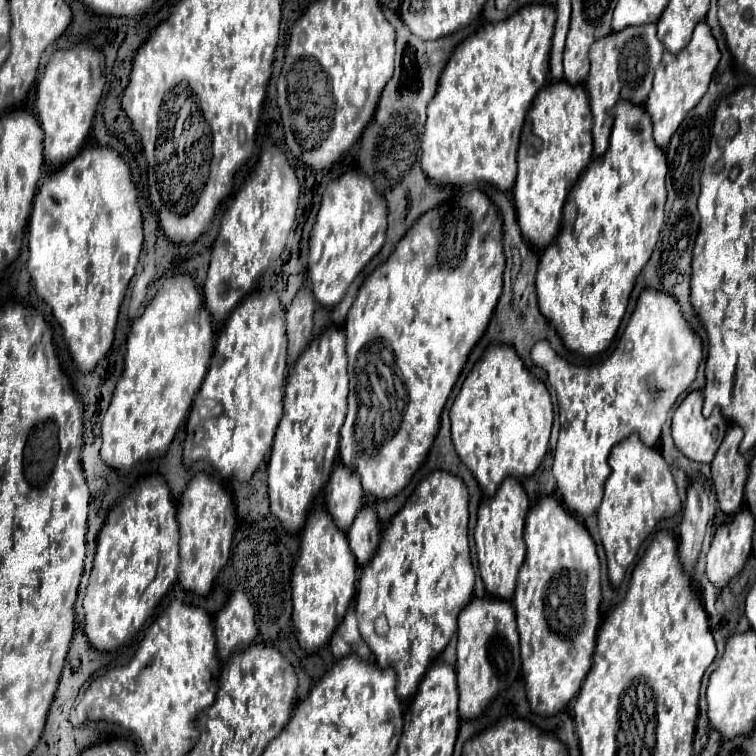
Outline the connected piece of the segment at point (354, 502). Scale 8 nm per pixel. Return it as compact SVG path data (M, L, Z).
M341 463L335 465L325 485L325 505L337 527L347 531L359 507L363 505L359 475L351 475L351 471L347 471L347 467L343 467Z

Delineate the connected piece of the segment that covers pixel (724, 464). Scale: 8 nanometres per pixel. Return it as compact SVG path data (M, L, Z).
M731 425L711 463L711 475L713 475L717 501L721 511L727 515L739 511L739 507L743 505L747 461L739 453L739 439L741 439L739 427Z

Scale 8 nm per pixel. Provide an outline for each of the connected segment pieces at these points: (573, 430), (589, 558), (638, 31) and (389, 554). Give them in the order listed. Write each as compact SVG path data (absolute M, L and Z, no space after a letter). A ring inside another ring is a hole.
M643 289L627 327L623 329L615 345L615 351L611 351L611 355L600 364L589 367L571 365L551 349L549 341L539 341L531 349L531 359L537 367L543 367L547 371L547 379L555 389L559 401L561 431L553 461L557 493L563 497L563 503L571 513L577 513L579 517L589 517L597 511L599 499L603 495L603 485L611 473L607 463L611 449L631 433L637 433L647 447L659 445L661 427L667 421L669 411L695 381L697 369L703 359L703 343L695 329L685 321L675 295L671 295L669 291Z
M551 495L541 497L525 519L525 563L519 569L517 589L513 597L513 607L517 613L517 631L521 639L521 671L525 677L527 699L533 713L551 717L559 713L573 697L577 697L581 681L591 669L591 655L595 649L595 635L601 623L599 603L601 603L601 587L599 587L599 557L595 543L573 515L565 511L565 507L553 499Z
M655 23L625 27L623 31L611 31L607 37L599 39L591 47L591 71L587 75L585 87L591 97L591 113L593 113L593 153L603 155L609 143L611 125L613 125L613 107L617 101L627 99L635 105L643 105L653 81L653 71L661 63L665 47L657 39Z
M436 470L419 483L415 493L407 499L403 509L389 521L383 531L379 551L371 563L363 567L357 587L357 619L359 631L375 655L379 667L393 667L397 673L397 695L407 701L415 695L419 679L431 661L443 653L457 627L459 611L471 601L475 571L469 557L469 511L467 487L461 477L449 471Z

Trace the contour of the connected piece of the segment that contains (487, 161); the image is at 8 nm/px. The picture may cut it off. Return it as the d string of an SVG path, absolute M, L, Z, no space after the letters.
M525 5L505 21L485 23L481 33L461 41L443 67L437 93L427 109L425 135L421 141L423 171L437 185L465 185L471 181L487 181L497 189L509 191L517 175L519 133L535 95L549 81L549 51L555 27L555 7Z

